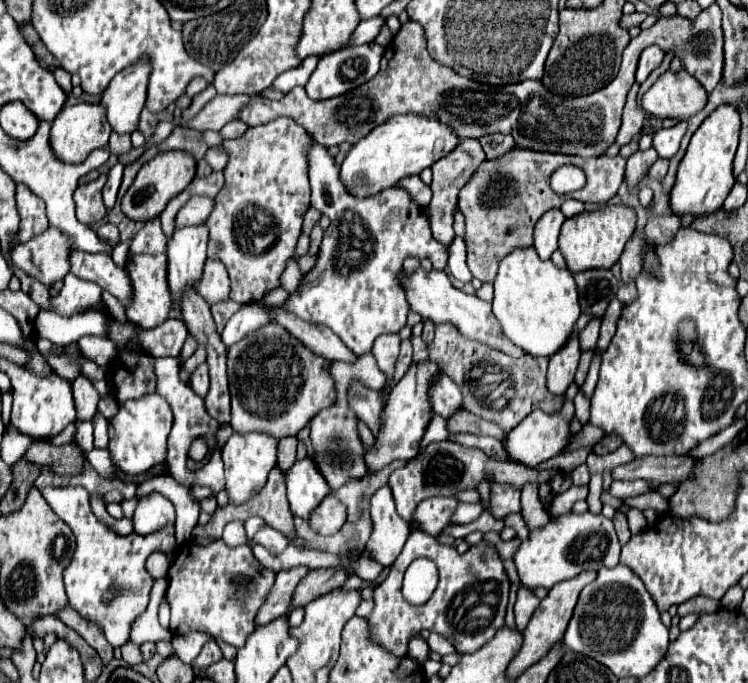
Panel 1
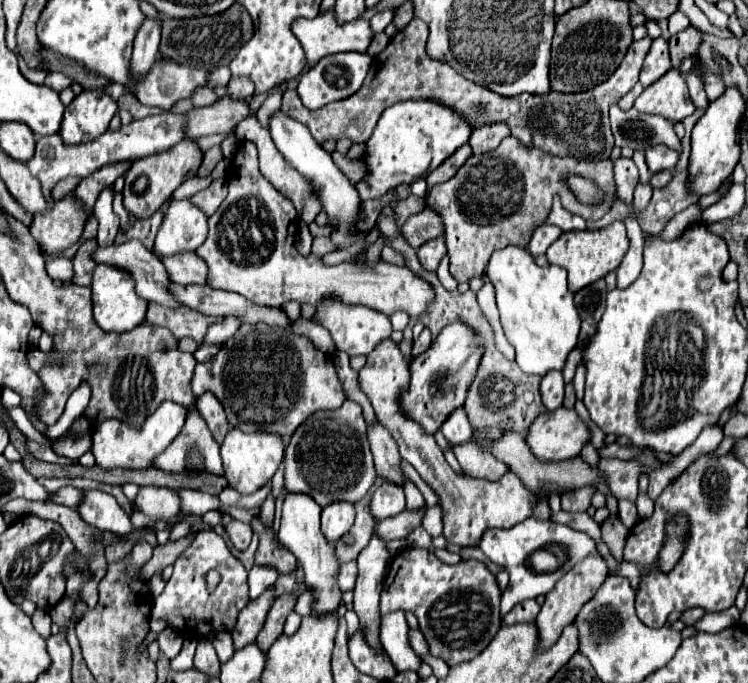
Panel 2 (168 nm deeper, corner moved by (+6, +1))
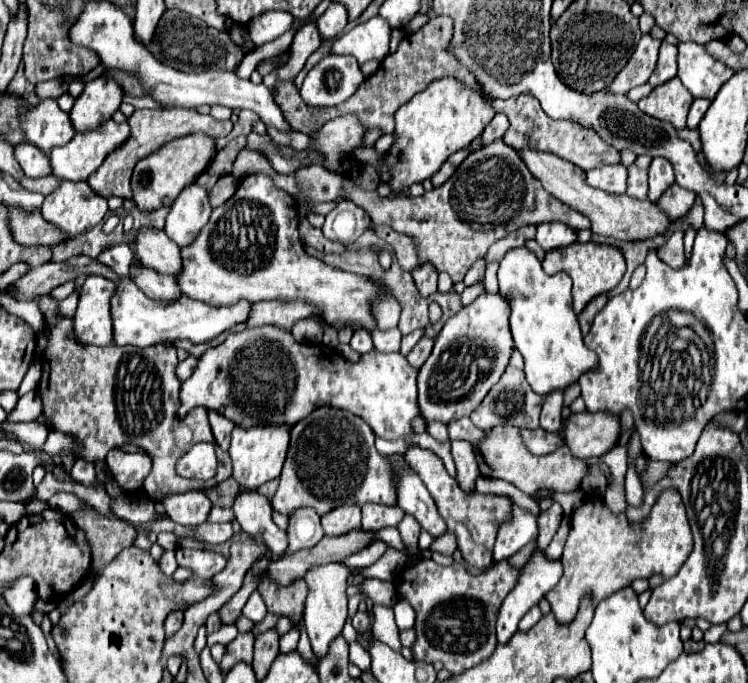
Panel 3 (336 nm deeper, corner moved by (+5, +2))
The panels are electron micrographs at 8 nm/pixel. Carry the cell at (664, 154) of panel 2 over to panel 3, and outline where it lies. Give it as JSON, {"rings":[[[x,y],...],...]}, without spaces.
{"rings":[[[655,157],[651,167],[649,167],[649,193],[647,193],[647,199],[655,203],[661,197],[661,193],[665,193],[673,183],[675,183],[673,181],[673,167],[669,165],[669,161],[661,161],[659,157]]]}

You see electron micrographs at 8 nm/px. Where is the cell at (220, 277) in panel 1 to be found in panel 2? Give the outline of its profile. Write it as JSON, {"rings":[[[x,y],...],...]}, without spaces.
{"rings":[[[196,252],[160,258],[160,260],[164,262],[170,278],[176,284],[182,284],[182,286],[190,286],[190,284],[204,286],[204,284],[208,284],[208,264]]]}

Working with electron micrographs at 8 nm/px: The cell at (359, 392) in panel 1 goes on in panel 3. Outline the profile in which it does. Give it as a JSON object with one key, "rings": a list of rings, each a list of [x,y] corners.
{"rings":[[[401,455],[389,457],[395,471],[397,471],[397,501],[399,507],[417,519],[417,523],[429,531],[435,539],[447,533],[447,525],[443,517],[439,515],[435,501],[431,499],[427,487],[423,481],[413,473],[413,469],[407,465],[407,461]]]}

